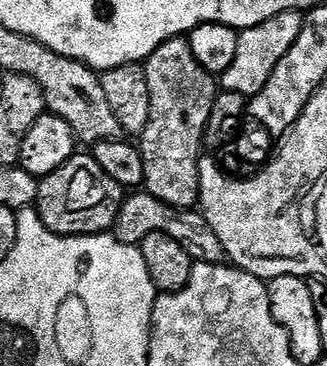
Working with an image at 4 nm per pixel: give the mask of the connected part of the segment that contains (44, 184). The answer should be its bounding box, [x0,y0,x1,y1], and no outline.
[35,155,127,237]

